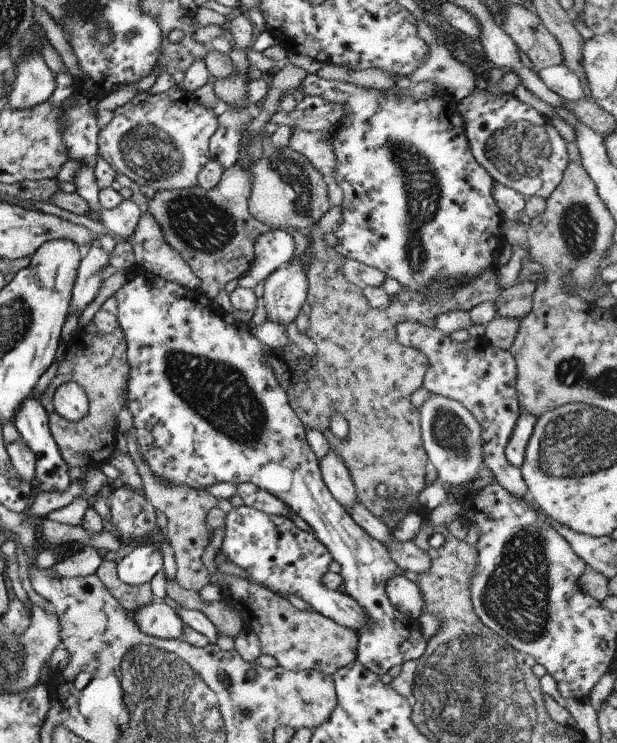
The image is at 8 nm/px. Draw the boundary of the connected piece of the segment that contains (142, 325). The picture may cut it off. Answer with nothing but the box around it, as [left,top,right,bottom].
[114,267,426,676]

